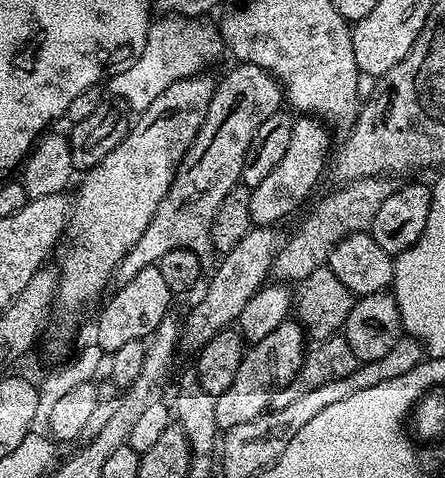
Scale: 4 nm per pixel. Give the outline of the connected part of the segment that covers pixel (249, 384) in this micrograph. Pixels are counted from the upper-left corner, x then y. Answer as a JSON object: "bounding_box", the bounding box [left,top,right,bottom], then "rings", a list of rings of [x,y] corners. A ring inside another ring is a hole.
{"bounding_box":[214,321,306,429],"rings":[[[295,321],[278,325],[262,341],[251,344],[245,350],[244,360],[238,365],[238,373],[234,373],[234,381],[226,393],[215,396],[216,408],[214,417],[217,428],[227,429],[234,425],[246,425],[246,421],[254,421],[273,406],[276,395],[300,371],[306,354],[306,336],[303,327]]]}

